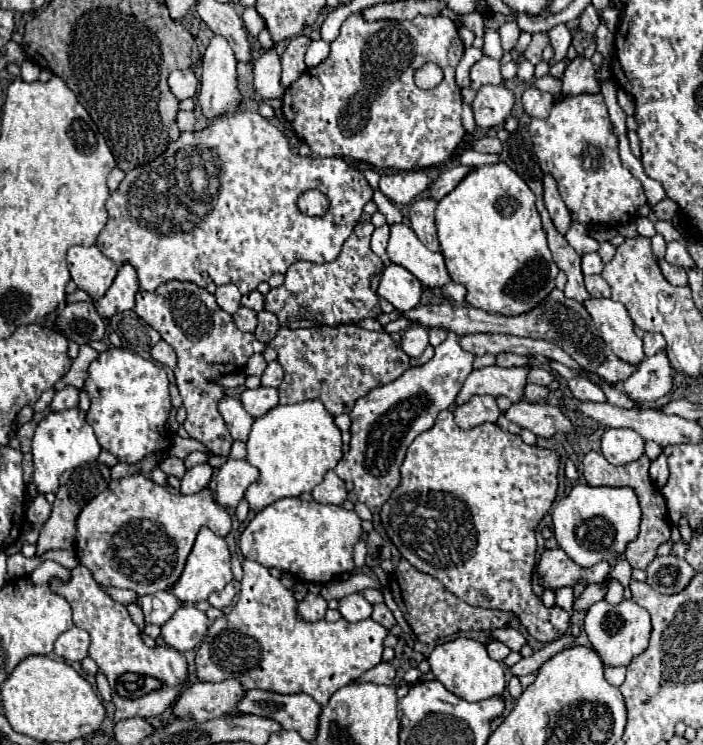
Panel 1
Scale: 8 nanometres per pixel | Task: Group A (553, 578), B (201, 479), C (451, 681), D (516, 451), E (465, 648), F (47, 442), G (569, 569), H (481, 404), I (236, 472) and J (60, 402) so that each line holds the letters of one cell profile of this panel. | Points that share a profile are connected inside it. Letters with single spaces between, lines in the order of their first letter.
A G
B
C E
D
F
H
I
J

